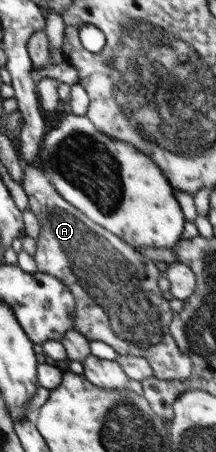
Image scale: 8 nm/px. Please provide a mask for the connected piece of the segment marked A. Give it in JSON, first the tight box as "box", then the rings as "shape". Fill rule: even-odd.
{"box":[22,163,194,379],"shape":[[[26,163],[22,168],[24,178],[22,186],[28,195],[28,209],[39,220],[40,232],[36,238],[37,249],[34,260],[38,271],[48,273],[63,282],[76,301],[73,329],[84,335],[89,341],[102,341],[111,346],[118,354],[144,357],[152,367],[157,379],[190,379],[194,367],[191,358],[185,355],[171,335],[170,325],[174,312],[169,301],[163,298],[159,283],[162,273],[153,258],[145,257],[133,246],[115,237],[103,226],[96,225],[81,213],[79,209],[63,199],[54,185],[45,178],[44,171],[35,164]]]}

